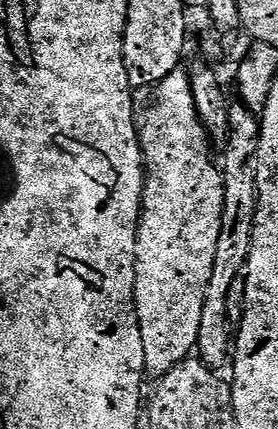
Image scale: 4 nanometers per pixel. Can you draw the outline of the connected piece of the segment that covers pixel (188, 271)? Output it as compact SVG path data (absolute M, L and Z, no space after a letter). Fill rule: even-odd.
M188 72L167 75L154 93L157 94L153 97L153 106L146 111L145 122L142 120L139 125L141 155L145 158L145 190L135 243L133 302L137 308L139 331L143 335L145 372L150 378L160 379L182 364L197 348L204 295L211 282L215 251L218 250L223 226L225 178L218 162L217 165L213 162L209 133L195 109Z

